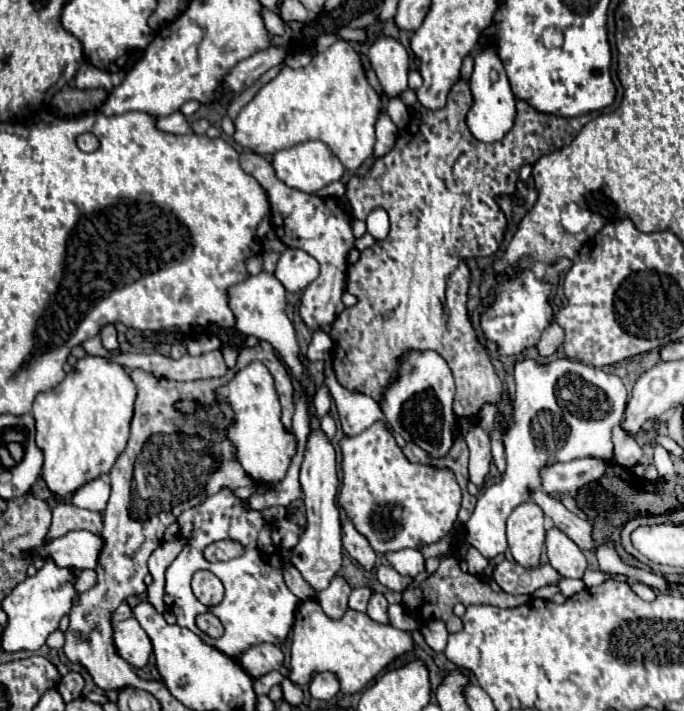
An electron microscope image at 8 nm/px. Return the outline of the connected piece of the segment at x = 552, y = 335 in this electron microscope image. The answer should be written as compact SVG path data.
M549 324L539 340L539 354L541 356L551 356L555 350L563 344L563 328L559 324Z

